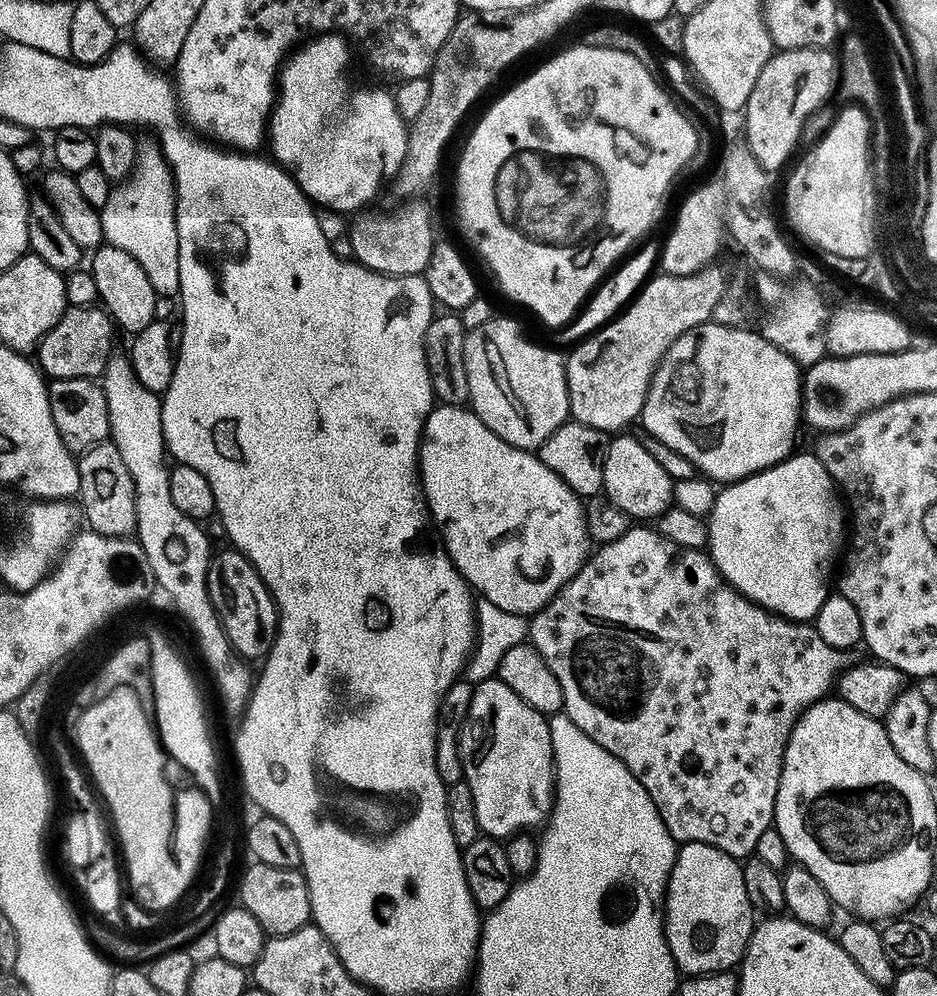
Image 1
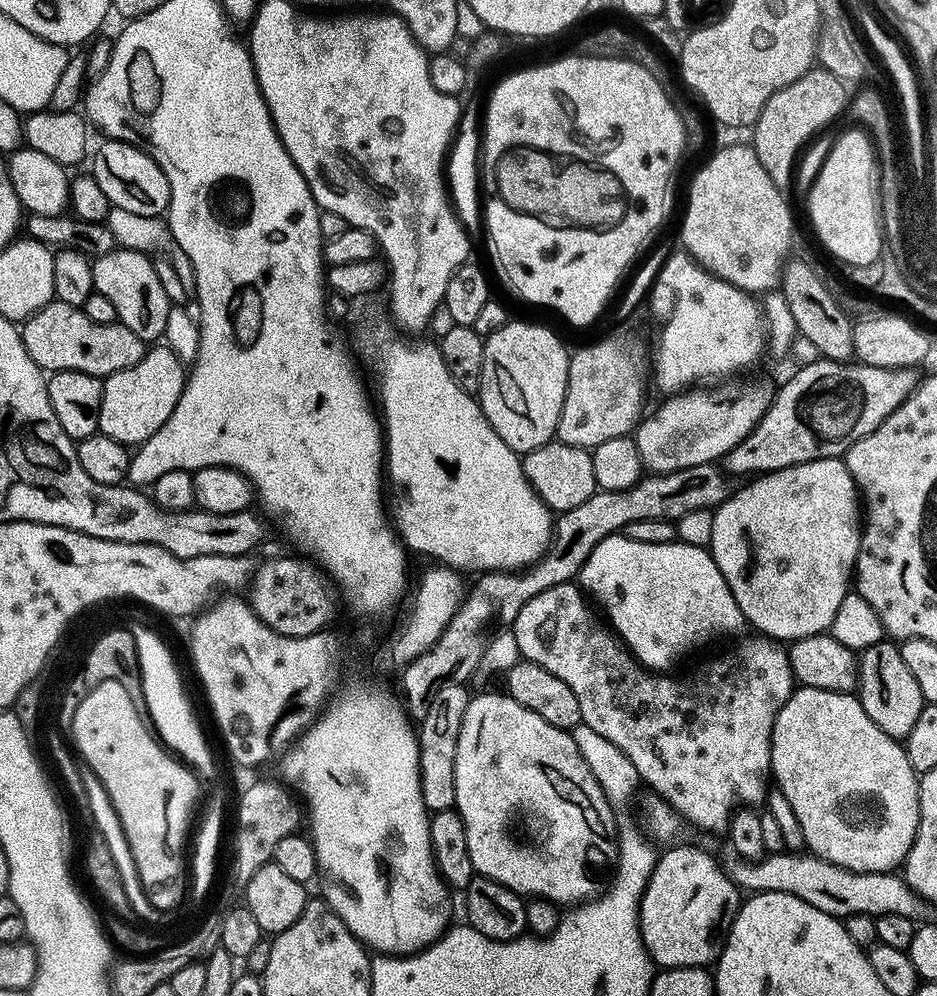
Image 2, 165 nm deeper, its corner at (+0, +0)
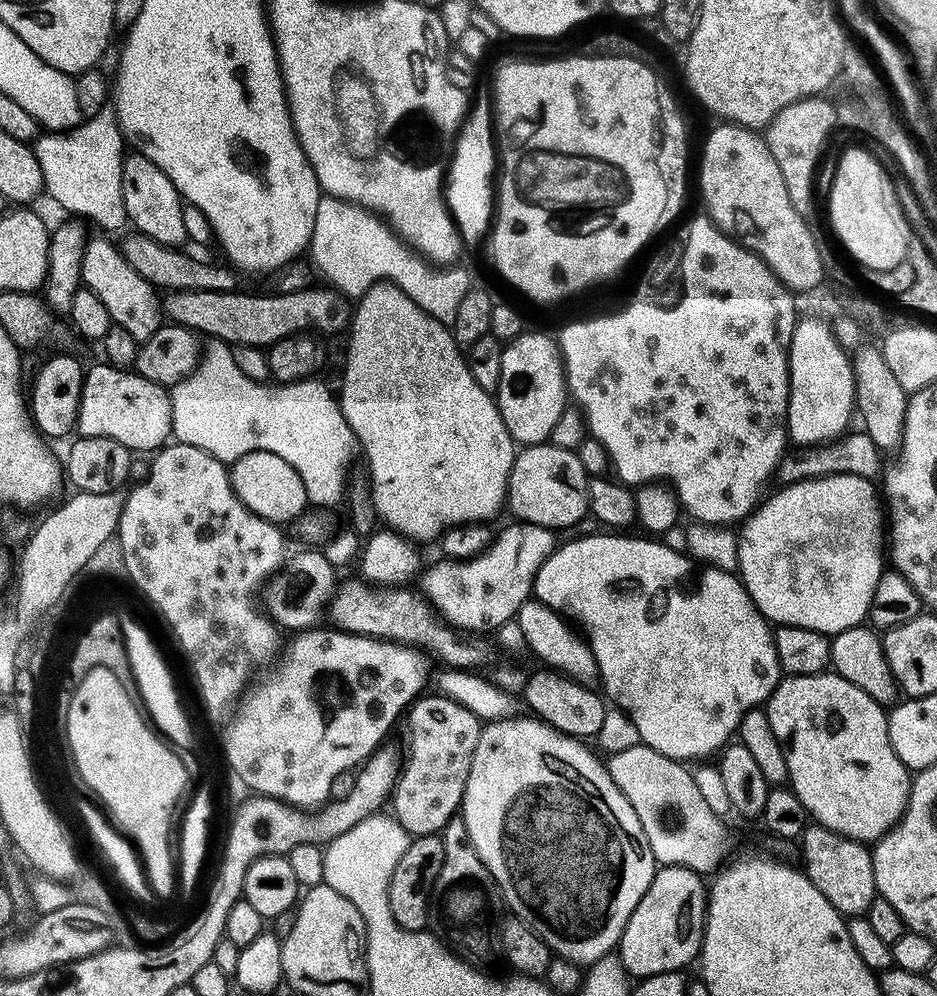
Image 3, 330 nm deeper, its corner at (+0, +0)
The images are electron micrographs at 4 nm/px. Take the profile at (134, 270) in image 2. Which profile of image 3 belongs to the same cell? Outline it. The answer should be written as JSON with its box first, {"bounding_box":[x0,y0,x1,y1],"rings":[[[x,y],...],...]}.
{"bounding_box":[80,239,162,342],"rings":[[[89,239],[84,245],[84,257],[80,267],[83,287],[90,289],[106,306],[113,325],[137,342],[149,340],[162,326],[162,308],[158,303],[158,292],[150,281],[142,278],[123,256],[121,249],[108,240]]]}

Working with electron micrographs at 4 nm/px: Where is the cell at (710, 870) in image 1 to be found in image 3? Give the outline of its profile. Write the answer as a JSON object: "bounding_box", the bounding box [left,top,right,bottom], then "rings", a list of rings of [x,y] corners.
{"bounding_box":[618,866,709,978],"rings":[[[682,866],[657,867],[650,890],[646,890],[642,902],[638,902],[634,914],[630,914],[626,922],[624,933],[620,935],[618,959],[629,977],[643,978],[663,972],[678,972],[687,969],[687,964],[699,957],[700,947],[704,945],[704,922],[708,910],[709,889],[704,880],[701,873]]]}

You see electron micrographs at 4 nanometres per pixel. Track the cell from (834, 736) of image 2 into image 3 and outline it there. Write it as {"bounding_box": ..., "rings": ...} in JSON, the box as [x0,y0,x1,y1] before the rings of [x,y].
{"bounding_box":[766,670,913,842],"rings":[[[825,670],[816,675],[785,675],[781,679],[780,685],[772,691],[770,699],[766,701],[766,711],[769,721],[772,723],[773,733],[784,750],[790,787],[793,792],[798,794],[802,806],[806,806],[809,817],[815,823],[826,826],[843,836],[848,836],[852,840],[875,842],[881,836],[886,836],[903,816],[904,809],[908,806],[908,795],[912,793],[913,777],[910,775],[910,769],[898,758],[898,754],[894,754],[894,746],[890,742],[888,733],[888,712],[885,705],[874,702],[874,698],[870,698],[870,694],[866,694],[866,690],[854,686],[846,678]]]}

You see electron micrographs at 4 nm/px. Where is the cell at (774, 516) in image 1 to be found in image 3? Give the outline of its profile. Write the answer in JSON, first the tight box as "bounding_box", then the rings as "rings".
{"bounding_box":[738,472,886,634],"rings":[[[839,472],[836,476],[818,476],[814,480],[800,480],[796,484],[781,487],[779,490],[781,492],[774,493],[772,497],[769,495],[757,507],[756,511],[739,525],[738,575],[744,581],[745,590],[748,591],[750,598],[756,603],[758,611],[776,626],[788,625],[790,627],[809,628],[812,631],[825,634],[835,634],[847,628],[861,627],[869,619],[872,600],[875,597],[875,590],[884,568],[882,558],[884,556],[885,559],[886,556],[886,516],[882,511],[882,500],[878,495],[877,485],[861,476],[851,476]]]}

